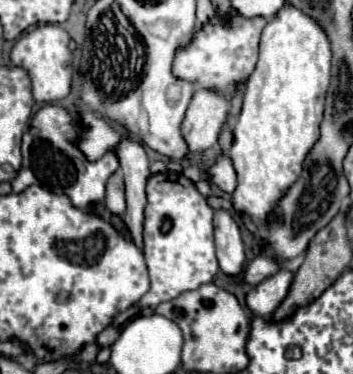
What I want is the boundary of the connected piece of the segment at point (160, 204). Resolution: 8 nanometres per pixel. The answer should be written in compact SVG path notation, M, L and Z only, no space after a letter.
M161 172L147 180L143 240L151 288L141 298L139 306L155 308L157 304L173 300L187 290L197 290L201 284L209 284L219 270L213 240L213 208L183 174Z

